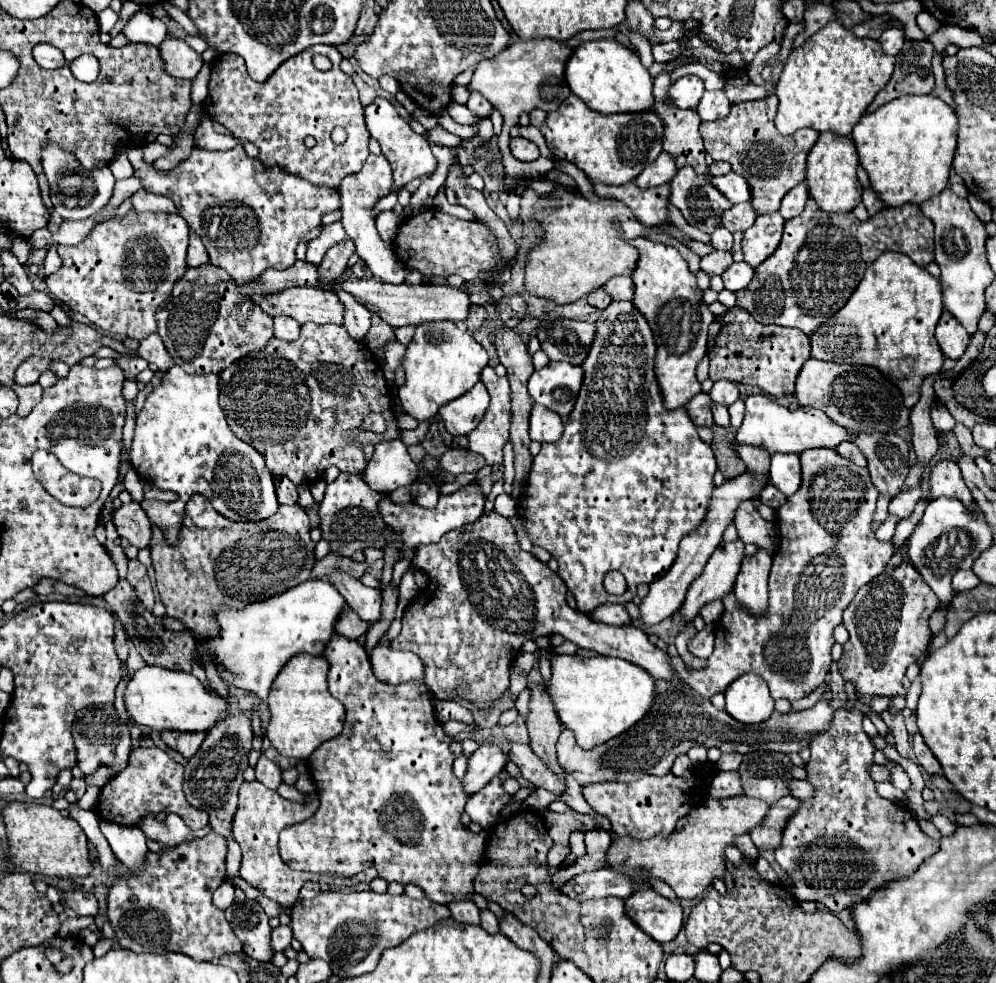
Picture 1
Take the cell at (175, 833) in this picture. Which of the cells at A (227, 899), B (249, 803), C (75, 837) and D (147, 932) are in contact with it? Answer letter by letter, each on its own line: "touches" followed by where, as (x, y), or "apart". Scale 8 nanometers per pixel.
A: apart
B: apart
C: apart
D: touches (178, 844)

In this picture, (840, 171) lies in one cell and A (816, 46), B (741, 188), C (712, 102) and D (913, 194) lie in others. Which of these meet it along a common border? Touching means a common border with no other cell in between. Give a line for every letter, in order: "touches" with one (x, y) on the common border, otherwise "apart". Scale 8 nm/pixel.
A: touches (834, 134)
B: apart
C: apart
D: touches (855, 148)

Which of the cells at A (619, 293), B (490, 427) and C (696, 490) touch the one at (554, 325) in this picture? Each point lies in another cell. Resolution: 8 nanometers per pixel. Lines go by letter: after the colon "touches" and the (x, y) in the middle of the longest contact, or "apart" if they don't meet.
A: apart
B: apart
C: touches (591, 343)

